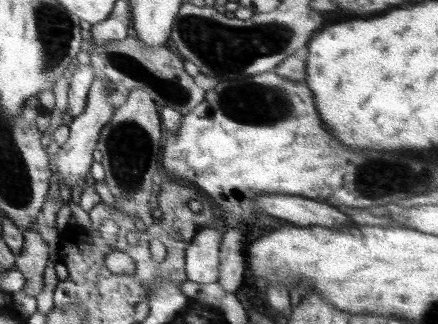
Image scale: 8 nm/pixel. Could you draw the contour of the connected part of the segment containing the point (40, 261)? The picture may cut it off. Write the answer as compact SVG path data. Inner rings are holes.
M29 228L25 232L27 244L23 253L18 255L18 268L29 279L28 287L23 291L35 297L41 294L45 287L45 269L51 259L51 245L34 228Z

